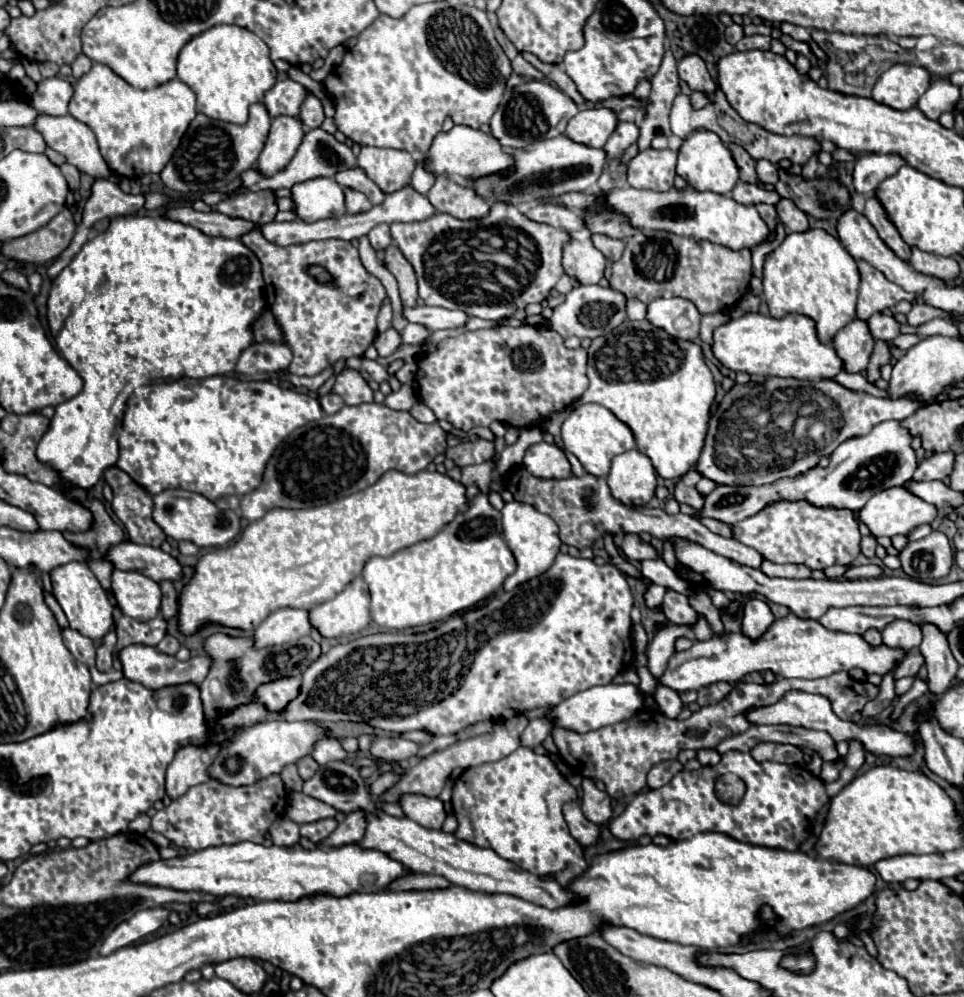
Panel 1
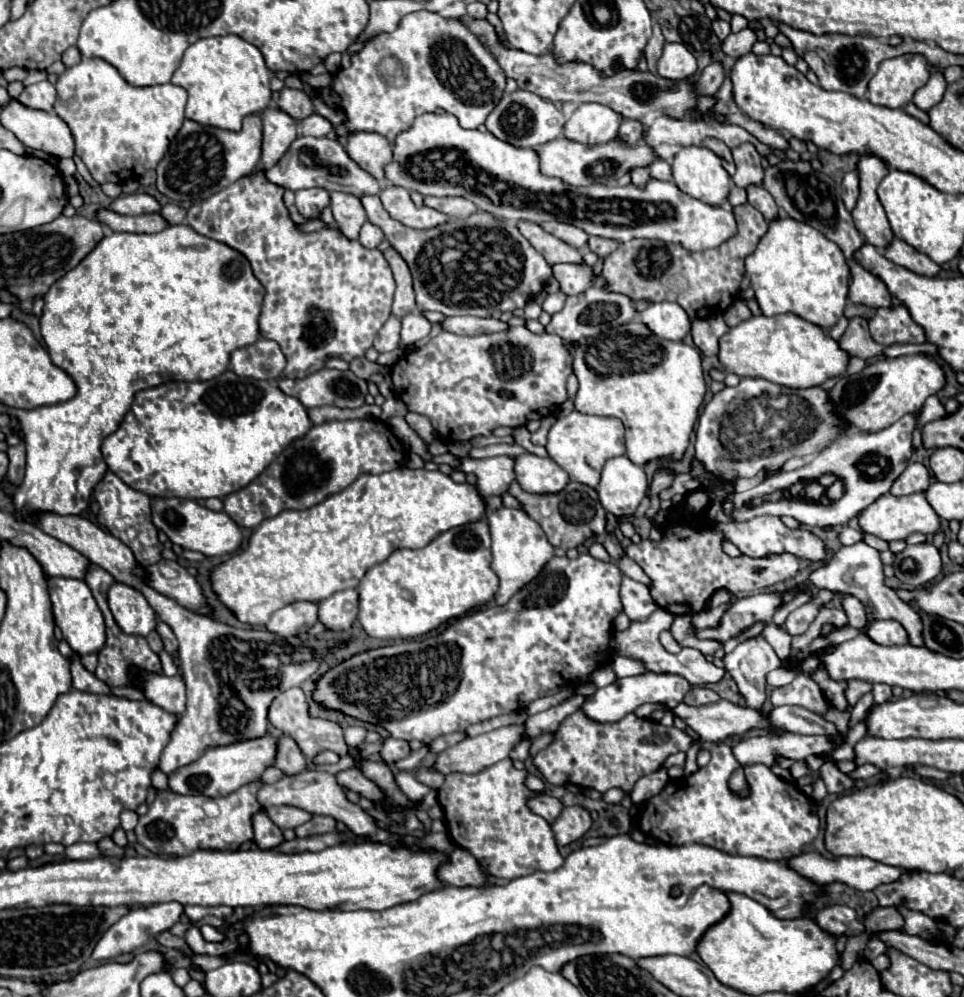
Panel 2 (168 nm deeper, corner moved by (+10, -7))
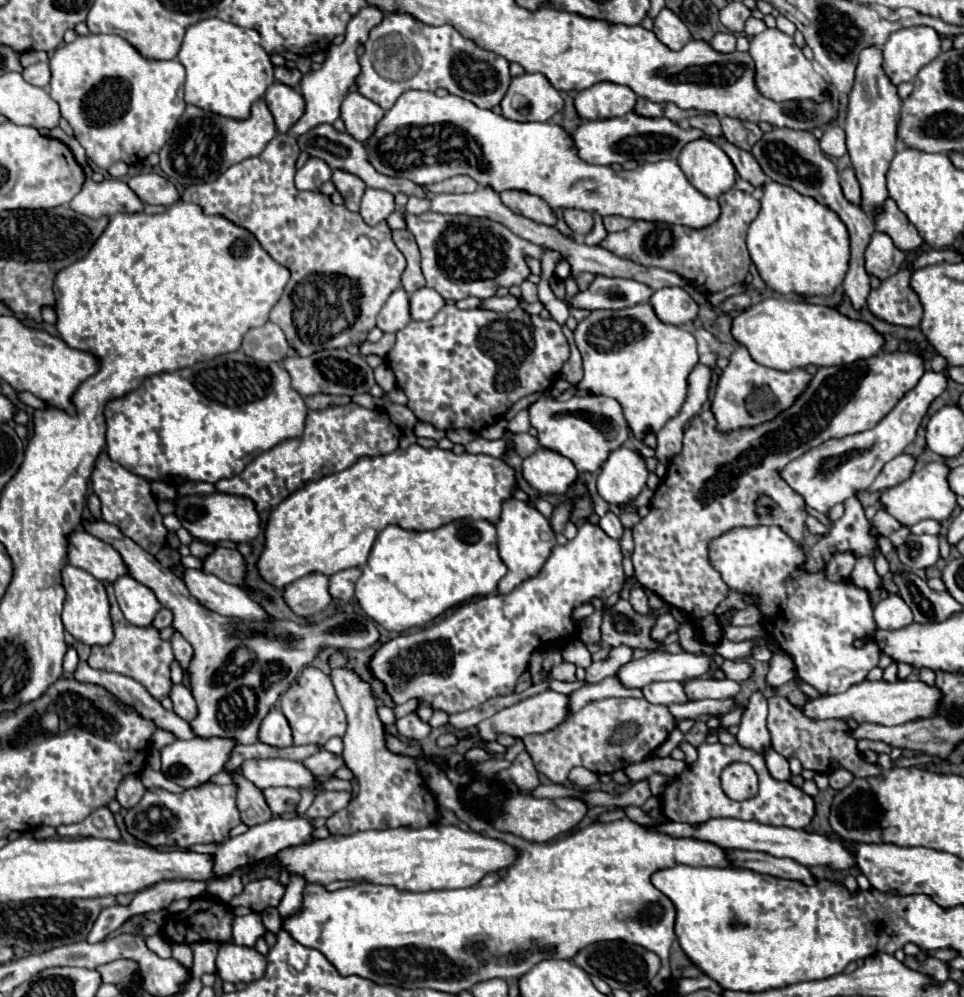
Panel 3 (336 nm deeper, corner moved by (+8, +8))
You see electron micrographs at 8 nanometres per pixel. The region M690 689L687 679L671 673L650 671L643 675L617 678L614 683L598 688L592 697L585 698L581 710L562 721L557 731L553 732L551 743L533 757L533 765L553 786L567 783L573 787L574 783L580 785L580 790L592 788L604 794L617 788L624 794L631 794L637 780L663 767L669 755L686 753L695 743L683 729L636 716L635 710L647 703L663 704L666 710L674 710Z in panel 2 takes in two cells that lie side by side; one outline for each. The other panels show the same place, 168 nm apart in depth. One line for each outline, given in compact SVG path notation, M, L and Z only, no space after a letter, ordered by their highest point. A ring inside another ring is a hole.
M650 671L643 675L617 678L614 683L598 688L592 697L585 698L581 711L595 723L618 723L620 719L624 719L629 713L635 713L637 708L644 707L647 703L663 704L666 710L674 710L679 703L683 702L684 695L690 689L688 680L680 675Z
M579 710L562 721L557 731L553 732L551 743L533 757L533 765L553 786L567 783L573 787L574 783L580 785L580 790L592 788L604 794L617 788L624 794L631 794L637 780L663 767L669 755L686 753L694 741L683 729L667 727L635 713L629 713L618 723L595 723Z

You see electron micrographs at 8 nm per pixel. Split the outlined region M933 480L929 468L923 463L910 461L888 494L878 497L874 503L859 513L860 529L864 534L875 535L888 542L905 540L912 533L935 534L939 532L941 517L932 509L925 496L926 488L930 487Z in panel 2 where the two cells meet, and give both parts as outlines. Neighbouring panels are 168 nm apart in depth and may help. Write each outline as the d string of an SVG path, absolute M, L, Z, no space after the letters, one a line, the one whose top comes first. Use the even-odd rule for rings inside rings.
M910 461L902 475L892 485L889 493L894 496L906 496L926 492L926 488L930 487L933 480L929 468L923 463Z
M888 492L863 509L858 516L858 523L864 534L875 535L888 542L905 540L912 533L935 534L941 528L940 520L941 517L926 500L925 492L906 496L894 496Z

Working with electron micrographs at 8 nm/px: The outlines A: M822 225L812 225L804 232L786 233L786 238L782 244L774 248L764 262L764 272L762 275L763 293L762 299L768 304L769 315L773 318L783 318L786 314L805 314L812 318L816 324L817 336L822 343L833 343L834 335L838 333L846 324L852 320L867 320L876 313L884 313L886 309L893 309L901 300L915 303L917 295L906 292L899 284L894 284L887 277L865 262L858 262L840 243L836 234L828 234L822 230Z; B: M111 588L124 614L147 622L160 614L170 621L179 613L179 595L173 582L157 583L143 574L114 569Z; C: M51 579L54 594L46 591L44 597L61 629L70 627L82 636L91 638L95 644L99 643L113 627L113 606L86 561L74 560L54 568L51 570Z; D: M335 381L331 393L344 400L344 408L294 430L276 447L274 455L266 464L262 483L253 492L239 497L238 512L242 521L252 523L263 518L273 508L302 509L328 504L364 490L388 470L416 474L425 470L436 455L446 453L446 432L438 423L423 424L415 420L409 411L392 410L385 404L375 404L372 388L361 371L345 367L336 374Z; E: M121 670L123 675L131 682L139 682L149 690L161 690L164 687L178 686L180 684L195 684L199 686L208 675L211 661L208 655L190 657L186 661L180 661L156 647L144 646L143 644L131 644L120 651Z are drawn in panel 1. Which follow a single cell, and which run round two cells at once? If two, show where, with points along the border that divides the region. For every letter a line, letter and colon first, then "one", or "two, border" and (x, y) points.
A: two, border (858, 262), (856, 267), (860, 280), (855, 306), (855, 314), (857, 316)
B: two, border (159, 583), (161, 592), (160, 613)
C: two, border (53, 595), (61, 607), (69, 626)
D: two, border (372, 402), (358, 403), (345, 405)
E: one

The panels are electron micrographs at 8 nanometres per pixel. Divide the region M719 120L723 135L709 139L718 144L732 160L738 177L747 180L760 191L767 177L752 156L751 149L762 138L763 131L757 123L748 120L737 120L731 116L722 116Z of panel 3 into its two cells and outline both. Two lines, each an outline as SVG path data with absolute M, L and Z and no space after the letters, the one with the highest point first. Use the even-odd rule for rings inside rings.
M722 116L719 120L725 139L737 148L751 151L752 145L762 138L763 131L760 130L757 123L737 120L731 116Z
M724 135L715 138L709 137L709 139L718 144L728 158L732 160L738 177L747 180L749 184L752 184L752 186L755 186L760 191L762 185L767 182L767 177L759 164L757 164L757 160L752 156L751 151L737 148L737 146L734 146L729 140L725 139Z

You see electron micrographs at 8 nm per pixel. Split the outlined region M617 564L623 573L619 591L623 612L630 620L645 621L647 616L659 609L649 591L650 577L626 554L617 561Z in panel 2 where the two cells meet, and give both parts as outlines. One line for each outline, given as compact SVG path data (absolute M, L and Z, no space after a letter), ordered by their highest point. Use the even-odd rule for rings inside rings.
M624 554L622 558L620 558L619 561L617 561L618 567L623 573L623 575L626 575L630 577L633 581L639 581L639 583L642 583L643 585L646 585L646 587L651 588L651 580L646 573L642 570L641 567L632 559L629 559L629 557Z
M626 575L621 579L619 595L623 612L630 617L630 620L645 621L647 616L659 609L650 594L649 587L639 581L633 581Z

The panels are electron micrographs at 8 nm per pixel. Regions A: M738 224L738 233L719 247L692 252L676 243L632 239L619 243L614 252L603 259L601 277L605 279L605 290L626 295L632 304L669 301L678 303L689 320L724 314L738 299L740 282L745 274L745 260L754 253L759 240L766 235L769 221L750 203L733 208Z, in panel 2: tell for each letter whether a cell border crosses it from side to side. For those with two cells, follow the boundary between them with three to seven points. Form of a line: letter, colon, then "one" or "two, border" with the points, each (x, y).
A: one

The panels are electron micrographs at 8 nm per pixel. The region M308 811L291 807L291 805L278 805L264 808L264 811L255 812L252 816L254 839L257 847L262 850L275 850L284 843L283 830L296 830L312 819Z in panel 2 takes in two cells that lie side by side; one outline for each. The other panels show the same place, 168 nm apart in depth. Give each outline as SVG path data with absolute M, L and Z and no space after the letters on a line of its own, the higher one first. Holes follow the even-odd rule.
M278 805L264 808L268 818L280 827L280 829L296 830L299 825L303 825L312 819L308 811L299 809L299 807L291 807L291 805Z
M265 811L255 812L252 816L254 827L254 839L257 847L262 850L275 850L284 843L283 829L277 827Z

